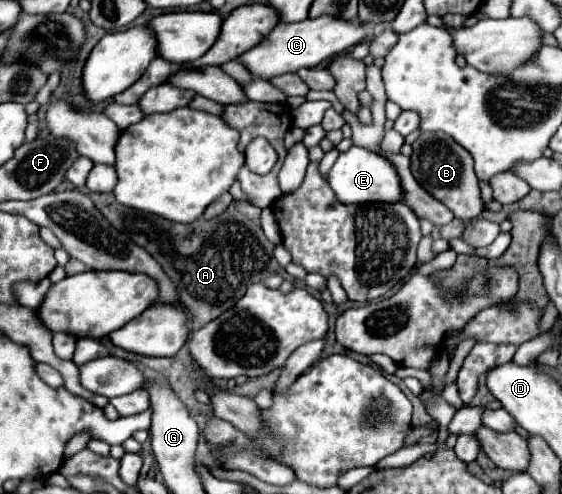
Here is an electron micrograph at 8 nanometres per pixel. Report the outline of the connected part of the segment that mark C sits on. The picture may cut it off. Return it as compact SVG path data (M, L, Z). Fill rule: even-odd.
M319 16L315 20L307 18L295 24L277 24L257 46L243 52L237 58L237 62L241 62L251 72L253 78L271 80L287 72L297 72L299 68L313 68L323 60L347 52L351 46L363 42L365 38L367 38L367 28L359 22L353 24L331 16Z

